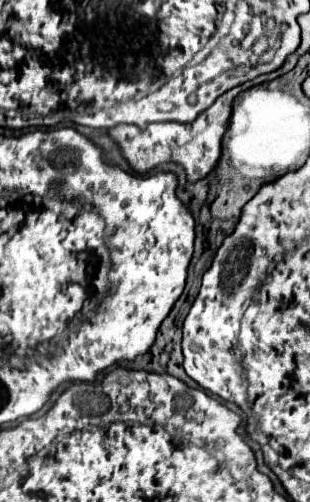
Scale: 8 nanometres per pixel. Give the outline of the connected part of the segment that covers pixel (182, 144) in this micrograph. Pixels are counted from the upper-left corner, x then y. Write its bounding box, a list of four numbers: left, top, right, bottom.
[107,85,245,183]

